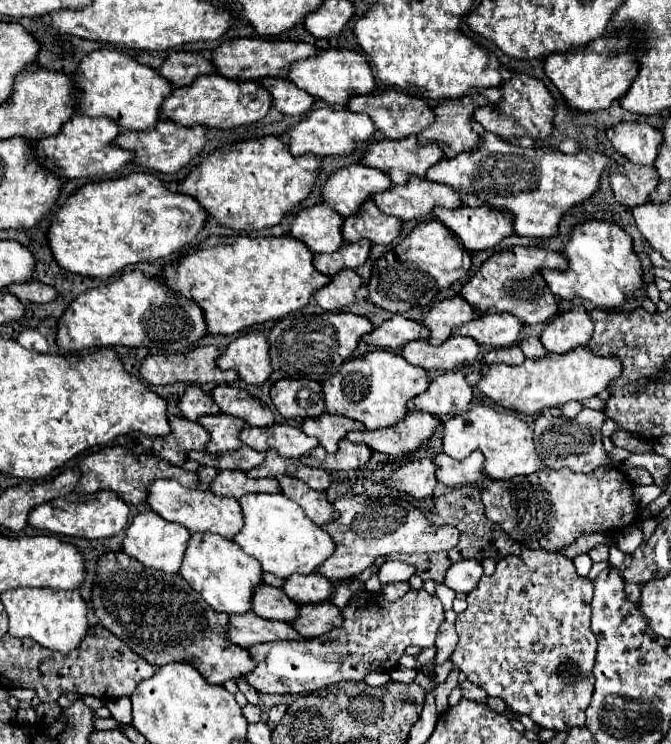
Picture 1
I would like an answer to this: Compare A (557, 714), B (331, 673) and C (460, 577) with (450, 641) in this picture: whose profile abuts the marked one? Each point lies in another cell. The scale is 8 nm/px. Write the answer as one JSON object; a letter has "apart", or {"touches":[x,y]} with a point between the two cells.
{"A":{"touches":[457,641]},"B":{"touches":[437,633]},"C":"apart"}

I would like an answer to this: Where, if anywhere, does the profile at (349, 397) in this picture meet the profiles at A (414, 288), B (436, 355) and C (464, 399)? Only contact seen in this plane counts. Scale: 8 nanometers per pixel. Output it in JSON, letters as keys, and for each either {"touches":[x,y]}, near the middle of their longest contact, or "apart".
{"A":"apart","B":{"touches":[411,363]},"C":{"touches":[421,392]}}

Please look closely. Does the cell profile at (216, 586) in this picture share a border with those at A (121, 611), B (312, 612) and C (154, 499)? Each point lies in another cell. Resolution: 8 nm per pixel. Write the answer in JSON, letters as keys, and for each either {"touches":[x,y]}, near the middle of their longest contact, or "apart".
{"A":{"touches":[201,595]},"B":"apart","C":{"touches":[214,533]}}

